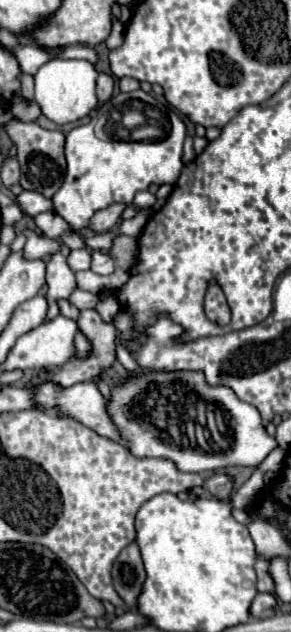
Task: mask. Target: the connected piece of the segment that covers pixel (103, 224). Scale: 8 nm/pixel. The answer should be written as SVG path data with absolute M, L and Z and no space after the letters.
M112 204L104 210L100 210L92 220L90 220L90 228L94 232L108 232L112 230L120 220L122 220L122 212L124 212L126 204Z

